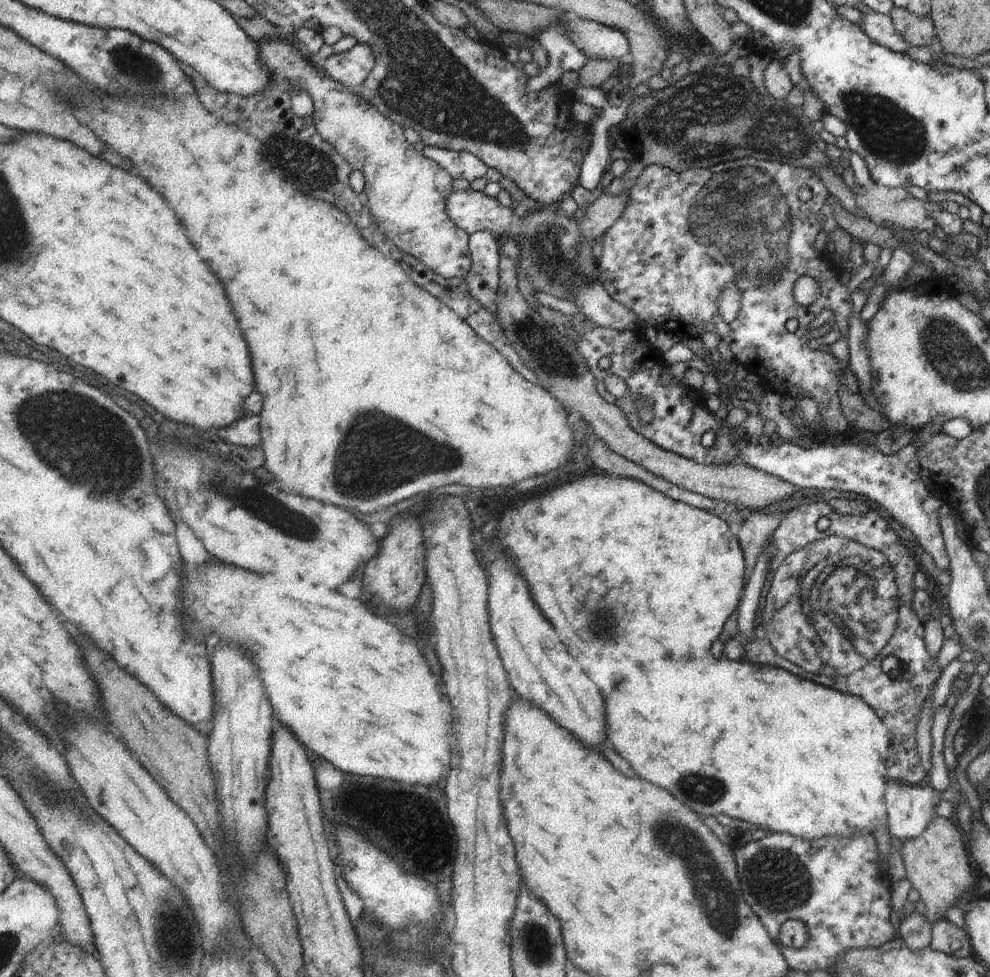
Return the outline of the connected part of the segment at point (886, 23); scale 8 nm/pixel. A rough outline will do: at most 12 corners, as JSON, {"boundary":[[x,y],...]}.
{"boundary":[[863,14],[859,26],[875,44],[905,54],[911,48],[889,16]]}

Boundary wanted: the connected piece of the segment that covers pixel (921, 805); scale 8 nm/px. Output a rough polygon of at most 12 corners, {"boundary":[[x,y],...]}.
{"boundary":[[887,782],[889,834],[919,838],[941,794],[925,782]]}

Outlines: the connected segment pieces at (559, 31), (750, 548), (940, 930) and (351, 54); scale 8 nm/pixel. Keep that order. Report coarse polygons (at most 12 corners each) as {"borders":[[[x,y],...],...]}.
{"borders":[[[563,28],[545,30],[537,42],[549,64],[531,90],[549,88],[561,72],[579,72],[589,60]],[[763,512],[745,516],[737,536],[745,558],[745,582],[767,536],[779,522]],[[945,918],[931,924],[935,952],[973,956],[969,934]],[[369,44],[323,60],[325,72],[359,90],[377,68]]]}

